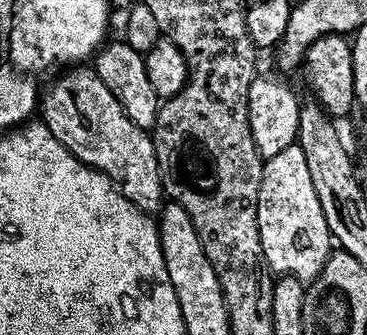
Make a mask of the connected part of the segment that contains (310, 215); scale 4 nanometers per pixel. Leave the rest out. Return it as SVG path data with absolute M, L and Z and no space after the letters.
M298 143L281 150L281 154L266 157L257 198L257 226L263 259L272 273L279 276L295 276L310 282L333 251L333 237L325 222L317 190L313 190L313 178L309 178L305 150L301 150Z

